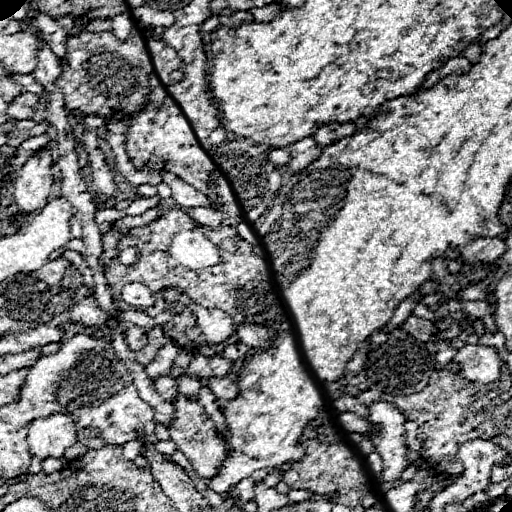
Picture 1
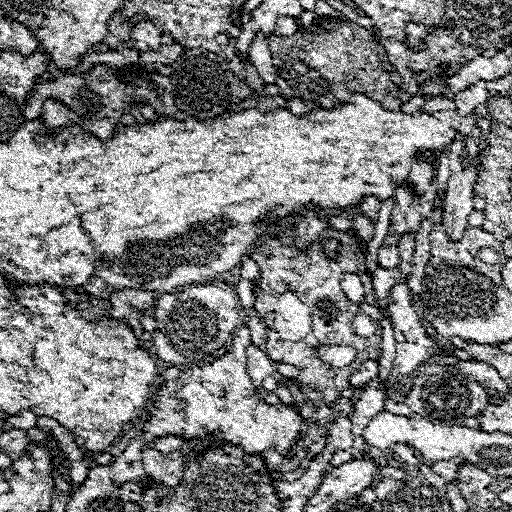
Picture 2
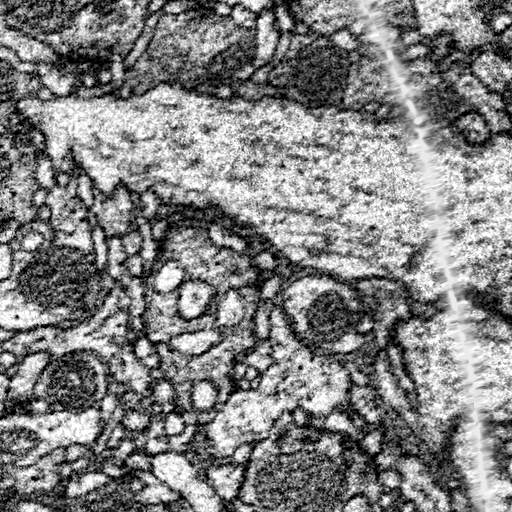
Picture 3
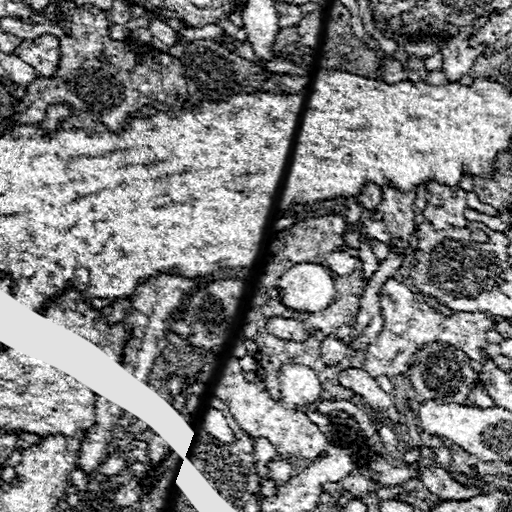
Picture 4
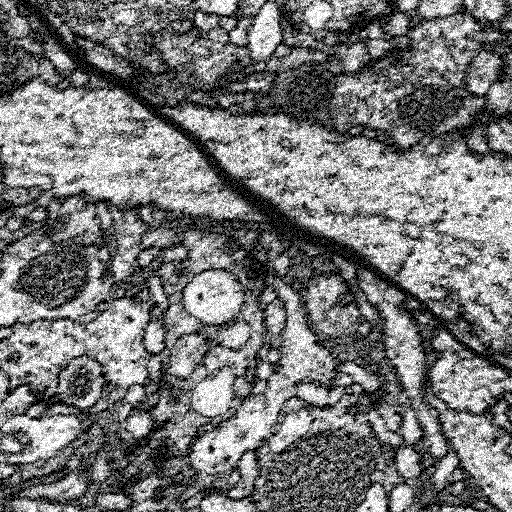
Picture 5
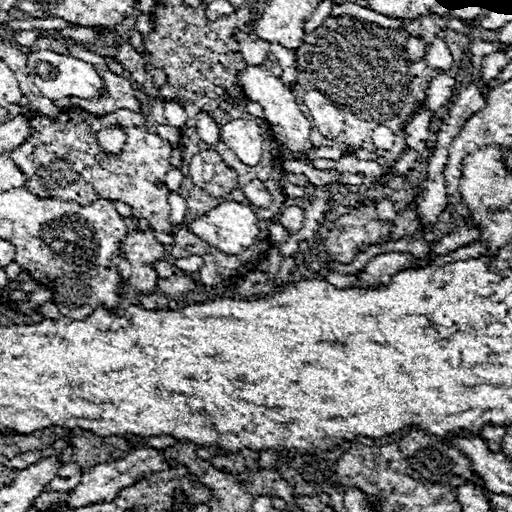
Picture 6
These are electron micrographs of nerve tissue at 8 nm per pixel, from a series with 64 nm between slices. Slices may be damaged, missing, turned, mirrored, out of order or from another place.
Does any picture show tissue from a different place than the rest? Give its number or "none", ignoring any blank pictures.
none

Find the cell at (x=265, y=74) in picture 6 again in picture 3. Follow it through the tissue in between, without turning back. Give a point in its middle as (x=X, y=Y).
(x=296, y=377)

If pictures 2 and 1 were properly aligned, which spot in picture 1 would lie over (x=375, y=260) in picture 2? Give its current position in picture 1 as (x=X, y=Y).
(x=174, y=346)

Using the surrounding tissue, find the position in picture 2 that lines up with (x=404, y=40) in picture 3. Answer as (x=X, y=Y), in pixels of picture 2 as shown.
(x=121, y=37)

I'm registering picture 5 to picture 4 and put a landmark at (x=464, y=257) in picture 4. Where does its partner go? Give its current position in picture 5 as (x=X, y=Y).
(x=56, y=265)

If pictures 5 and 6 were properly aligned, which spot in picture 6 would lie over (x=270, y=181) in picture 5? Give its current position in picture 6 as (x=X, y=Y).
(x=295, y=389)

